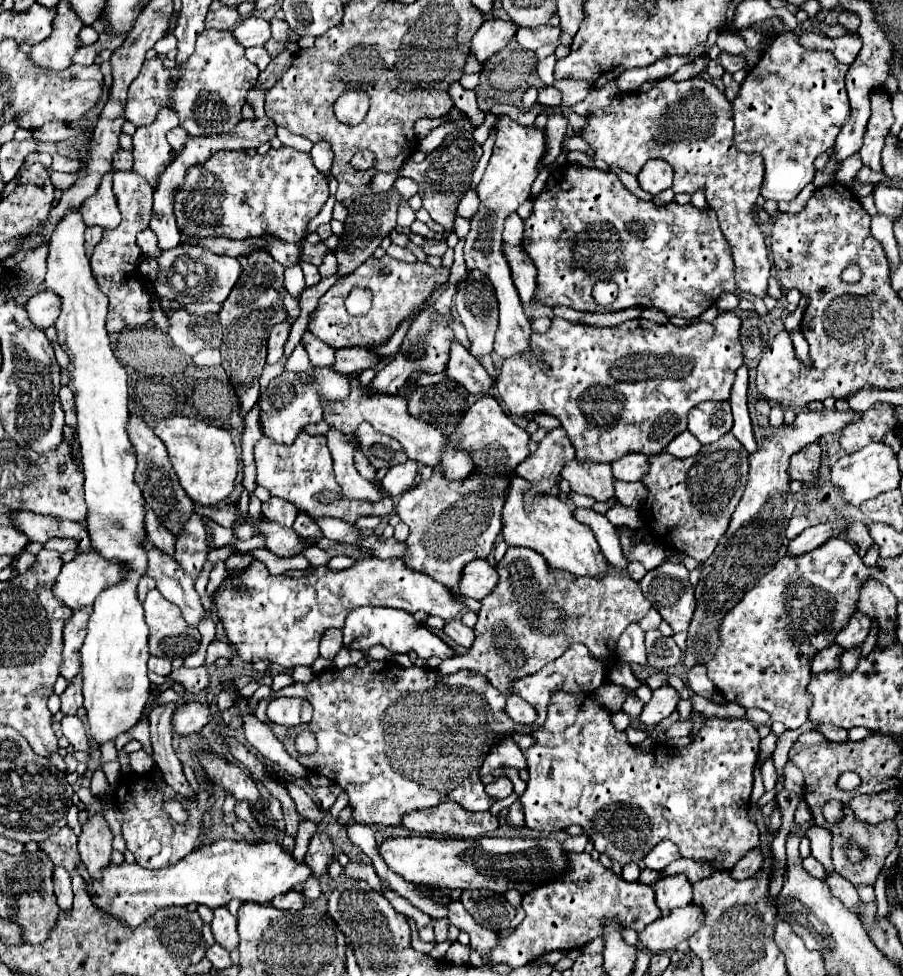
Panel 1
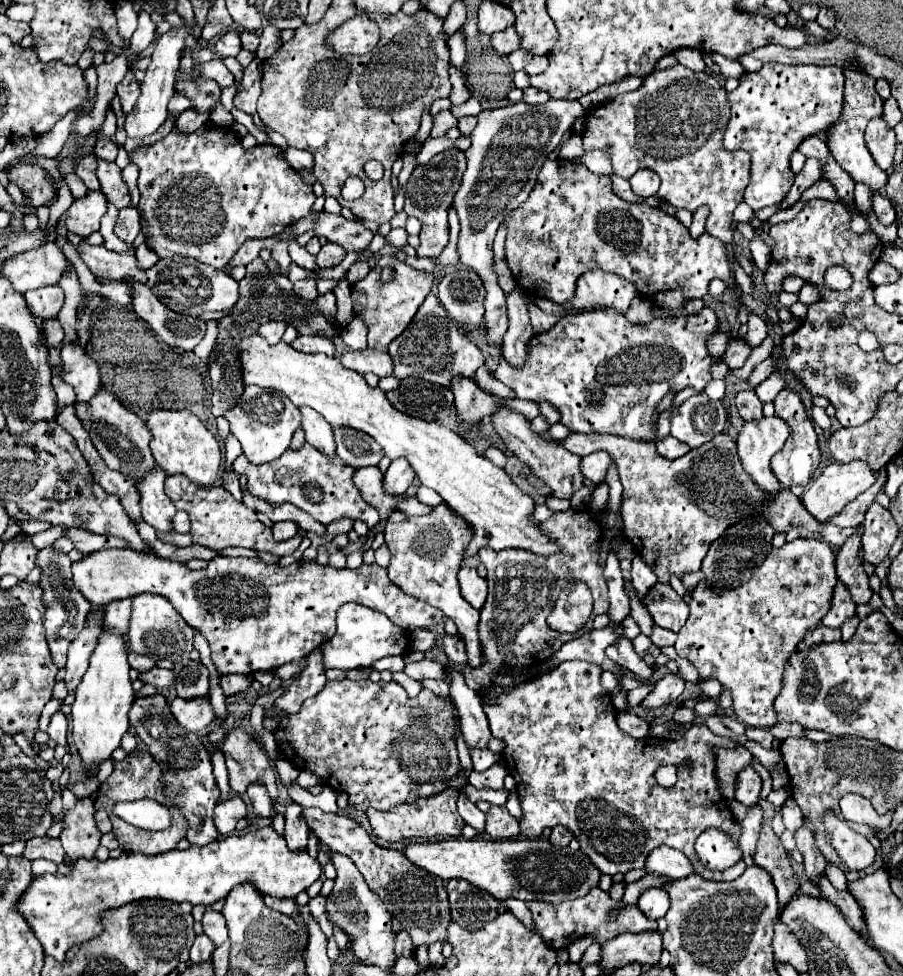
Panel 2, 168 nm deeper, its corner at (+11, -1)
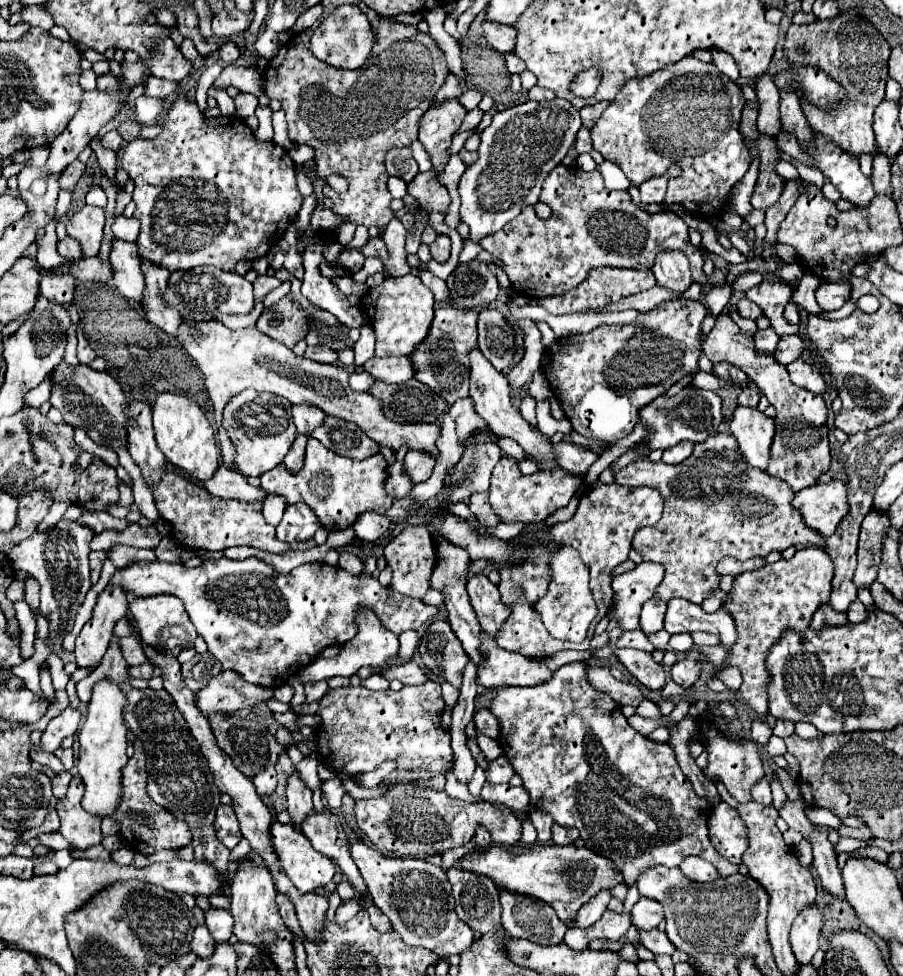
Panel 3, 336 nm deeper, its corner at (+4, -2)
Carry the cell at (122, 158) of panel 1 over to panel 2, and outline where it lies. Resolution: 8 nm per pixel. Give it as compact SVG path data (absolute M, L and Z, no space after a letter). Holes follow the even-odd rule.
M100 138L96 142L96 150L94 152L96 152L98 158L108 160L108 162L114 162L116 156L118 156L118 144L112 142L112 140L108 140L108 138Z

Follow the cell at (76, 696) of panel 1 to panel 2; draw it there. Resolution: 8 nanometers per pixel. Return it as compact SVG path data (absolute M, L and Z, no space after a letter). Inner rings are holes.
M100 616L90 618L88 624L84 626L84 630L80 632L80 636L72 642L70 650L68 650L68 662L66 662L66 676L64 676L64 684L68 688L68 692L74 692L76 686L80 684L84 672L88 670L88 660L94 652L96 646L96 638L98 638L98 630L100 630Z

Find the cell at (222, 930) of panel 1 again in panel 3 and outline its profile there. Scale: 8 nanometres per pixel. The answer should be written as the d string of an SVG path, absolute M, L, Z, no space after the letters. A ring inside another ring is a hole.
M207 909L205 911L205 925L211 931L215 941L227 941L233 933L233 917L227 909Z

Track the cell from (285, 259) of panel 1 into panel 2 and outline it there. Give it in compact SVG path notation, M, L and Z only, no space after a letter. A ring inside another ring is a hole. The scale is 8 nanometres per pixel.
M294 240L288 242L288 252L290 252L290 258L292 258L296 264L300 264L300 266L304 266L304 268L308 268L308 270L318 270L314 256L312 256L306 248L300 248Z

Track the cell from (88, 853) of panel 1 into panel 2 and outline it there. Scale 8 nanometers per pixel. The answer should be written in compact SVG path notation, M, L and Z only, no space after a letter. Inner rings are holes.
M78 798L76 806L64 814L64 830L60 842L72 862L80 858L94 858L94 852L100 846L102 832L94 822L94 802L90 798Z

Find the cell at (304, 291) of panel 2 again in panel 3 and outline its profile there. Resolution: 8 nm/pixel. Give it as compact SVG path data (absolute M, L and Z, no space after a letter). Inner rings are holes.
M318 243L309 245L303 253L303 259L305 259L305 277L303 277L303 285L301 285L303 297L307 297L313 305L333 313L343 325L361 329L365 323L363 311L357 305L351 305L349 299L339 293L339 289L333 285L333 281L325 279L319 273L319 261L324 259L322 246Z

